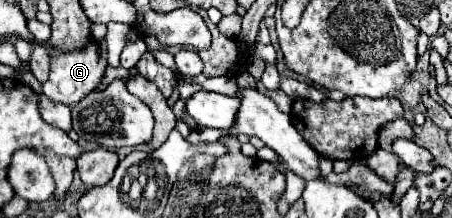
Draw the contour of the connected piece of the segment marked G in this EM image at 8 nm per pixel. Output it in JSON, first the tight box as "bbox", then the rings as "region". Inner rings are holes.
{"bbox":[43,41,107,107],"region":[[[93,41],[89,47],[79,51],[49,51],[49,55],[51,55],[51,73],[47,83],[43,85],[43,95],[47,99],[71,107],[71,103],[79,103],[87,93],[99,87],[103,71],[107,67],[105,41]]]}

